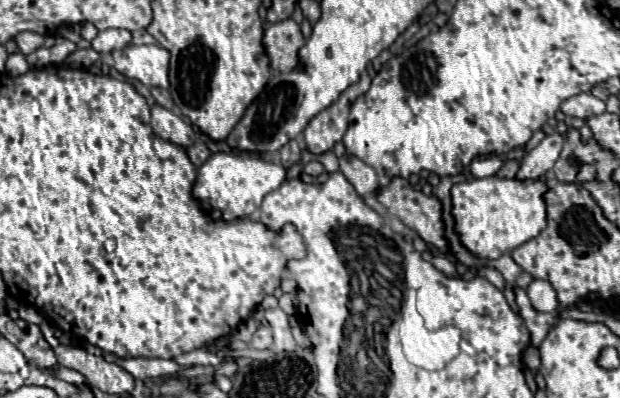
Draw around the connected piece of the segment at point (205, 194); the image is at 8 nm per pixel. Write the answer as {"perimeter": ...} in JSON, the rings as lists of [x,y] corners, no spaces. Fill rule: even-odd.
{"perimeter":[[[212,154],[206,164],[198,170],[198,180],[194,186],[194,198],[198,198],[204,206],[216,208],[222,212],[224,220],[246,218],[256,210],[262,198],[276,190],[286,178],[286,168],[282,164],[274,164],[262,158],[246,156],[246,154]]]}

